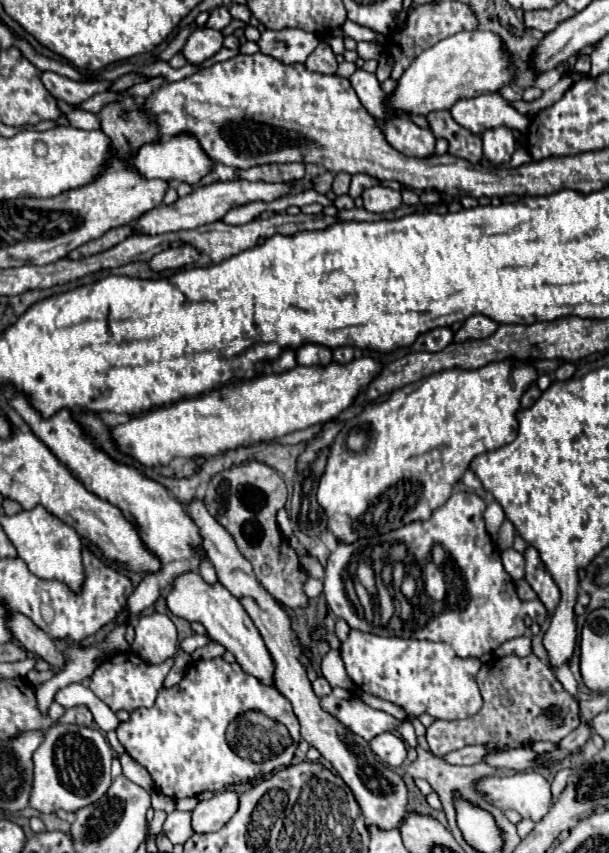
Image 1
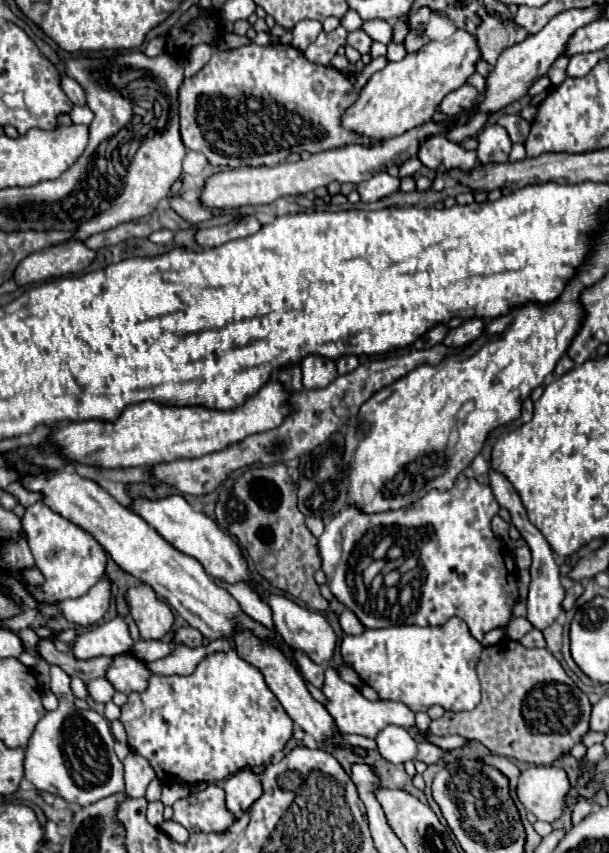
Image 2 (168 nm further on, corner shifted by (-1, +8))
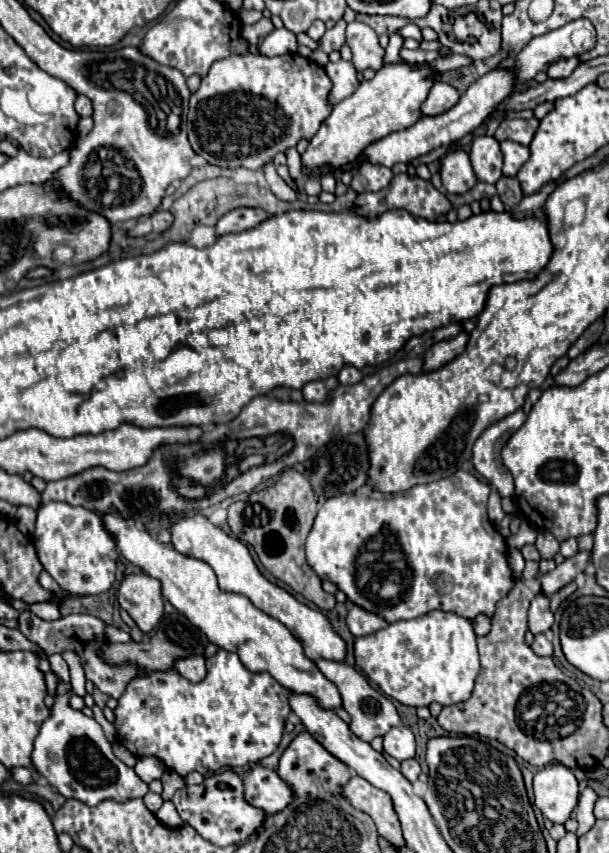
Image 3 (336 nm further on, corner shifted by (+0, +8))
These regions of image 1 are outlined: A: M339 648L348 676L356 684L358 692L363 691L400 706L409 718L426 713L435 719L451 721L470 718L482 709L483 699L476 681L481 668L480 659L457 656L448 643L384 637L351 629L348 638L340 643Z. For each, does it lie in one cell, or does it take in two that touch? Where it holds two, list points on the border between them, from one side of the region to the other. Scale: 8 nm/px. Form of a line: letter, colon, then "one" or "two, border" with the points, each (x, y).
A: one

